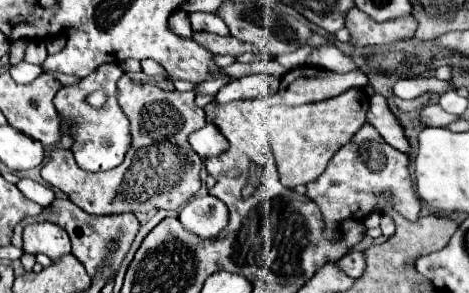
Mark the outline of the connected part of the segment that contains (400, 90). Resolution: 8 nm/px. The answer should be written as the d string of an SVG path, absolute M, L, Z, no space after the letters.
M435 75L431 77L407 77L407 79L399 79L393 87L393 93L399 99L415 99L421 93L447 93L453 91L453 83L451 81L441 81Z

